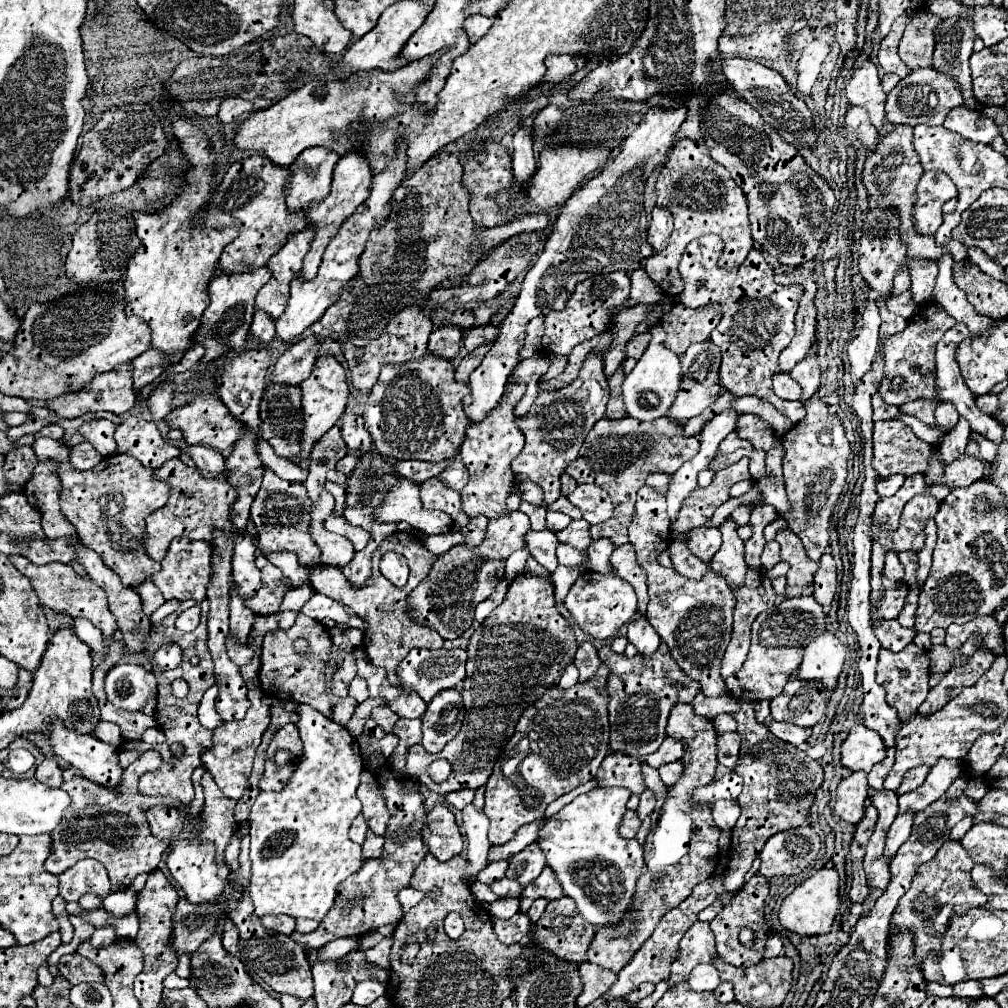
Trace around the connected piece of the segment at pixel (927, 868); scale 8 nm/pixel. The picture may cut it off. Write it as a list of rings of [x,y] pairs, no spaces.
[[[945,842],[929,862],[917,868],[911,888],[899,900],[895,914],[891,918],[889,936],[899,930],[911,932],[911,936],[915,938],[917,966],[923,964],[923,958],[927,954],[939,954],[939,942],[943,938],[943,930],[947,928],[947,922],[953,918],[953,914],[965,916],[967,910],[983,906],[983,902],[987,902],[987,896],[983,896],[971,884],[971,868],[973,860],[969,858],[963,846],[959,842]]]

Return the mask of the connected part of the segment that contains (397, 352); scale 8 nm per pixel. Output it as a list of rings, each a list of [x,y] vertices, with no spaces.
[[[417,302],[405,306],[403,310],[399,310],[399,314],[395,314],[395,318],[391,318],[383,330],[383,334],[379,338],[371,341],[362,348],[355,347],[349,343],[344,346],[344,357],[351,372],[351,384],[359,390],[359,392],[369,392],[373,388],[373,384],[377,382],[379,370],[383,364],[387,362],[407,362],[407,360],[417,360],[421,356],[427,354],[427,342],[429,342],[429,334],[431,334],[431,318],[425,316],[421,312],[421,306],[417,306]]]

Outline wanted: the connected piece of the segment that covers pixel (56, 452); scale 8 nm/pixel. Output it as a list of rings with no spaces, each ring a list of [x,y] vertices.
[[[37,438],[33,444],[37,458],[51,458],[59,462],[59,480],[63,482],[63,494],[59,494],[59,504],[63,516],[75,526],[81,542],[95,550],[103,562],[121,576],[127,588],[135,588],[147,576],[161,570],[161,564],[147,558],[145,554],[145,518],[167,504],[169,484],[153,478],[153,470],[141,466],[135,458],[127,454],[113,454],[103,458],[93,470],[71,470],[67,466],[67,446],[51,438]]]

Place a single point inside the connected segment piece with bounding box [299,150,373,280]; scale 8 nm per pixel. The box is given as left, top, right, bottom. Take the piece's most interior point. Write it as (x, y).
(351, 185)

